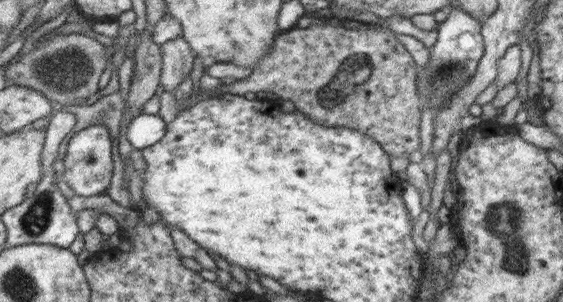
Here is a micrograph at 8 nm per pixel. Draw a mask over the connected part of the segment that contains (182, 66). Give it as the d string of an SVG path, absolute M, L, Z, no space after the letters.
M183 36L166 41L161 45L161 52L163 63L159 86L166 92L172 92L190 74L195 56Z

